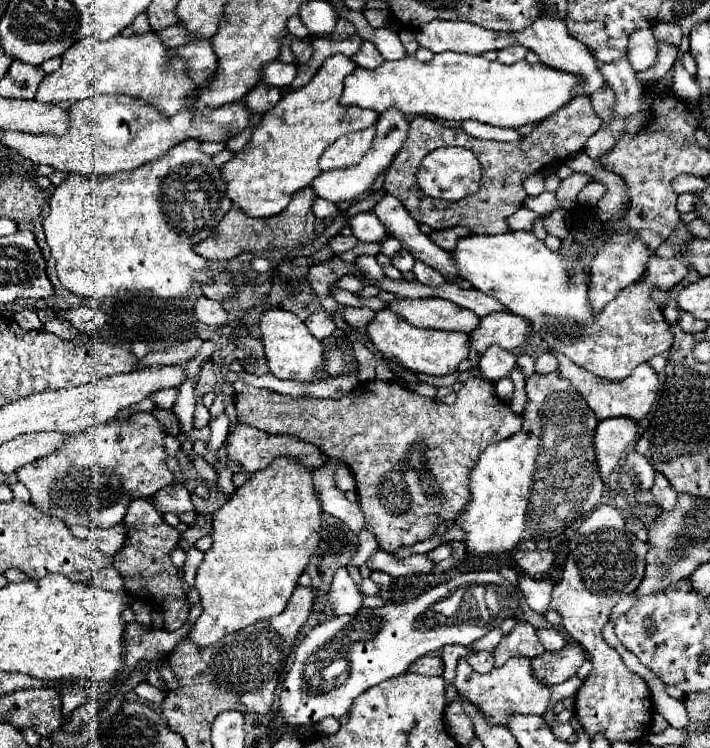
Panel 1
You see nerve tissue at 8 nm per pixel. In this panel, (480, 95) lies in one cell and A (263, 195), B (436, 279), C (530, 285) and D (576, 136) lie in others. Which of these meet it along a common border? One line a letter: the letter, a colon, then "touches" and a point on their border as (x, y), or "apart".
A: touches (342, 92)
B: apart
C: apart
D: touches (557, 111)

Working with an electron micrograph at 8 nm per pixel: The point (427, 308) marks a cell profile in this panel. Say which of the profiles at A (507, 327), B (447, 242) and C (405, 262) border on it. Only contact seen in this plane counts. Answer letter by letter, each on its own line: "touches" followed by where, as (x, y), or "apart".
A: touches (477, 326)
B: apart
C: apart

